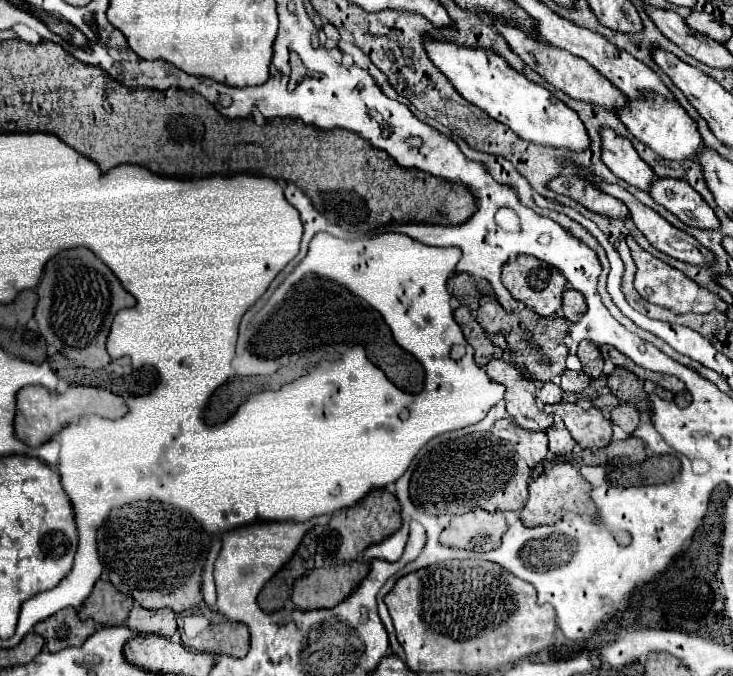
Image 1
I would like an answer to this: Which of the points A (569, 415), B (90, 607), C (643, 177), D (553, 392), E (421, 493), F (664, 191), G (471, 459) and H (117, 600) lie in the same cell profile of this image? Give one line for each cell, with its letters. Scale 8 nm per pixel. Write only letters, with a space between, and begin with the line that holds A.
A
B H
C
D
E G
F

